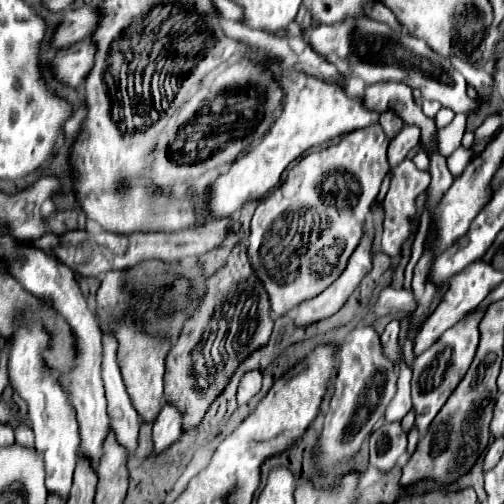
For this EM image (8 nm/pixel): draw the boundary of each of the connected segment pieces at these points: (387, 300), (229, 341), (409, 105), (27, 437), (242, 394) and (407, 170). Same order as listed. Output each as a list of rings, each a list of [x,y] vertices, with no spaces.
[[[385,288],[375,304],[375,314],[377,316],[387,316],[387,314],[413,314],[417,308],[417,300],[413,298],[413,292],[403,290],[395,290],[395,288]]]
[[[241,240],[225,264],[207,278],[195,314],[187,318],[177,344],[167,354],[165,402],[181,412],[183,430],[191,430],[203,420],[215,398],[229,386],[237,366],[251,352],[263,348],[271,332],[273,316],[269,296],[249,262],[247,242]]]
[[[381,82],[381,84],[373,84],[365,88],[363,94],[365,106],[369,110],[375,112],[385,112],[387,108],[395,110],[399,118],[403,118],[403,122],[407,124],[415,124],[421,128],[421,140],[429,146],[433,146],[433,138],[437,132],[435,120],[427,118],[413,102],[411,96],[411,88],[407,84],[397,84],[397,82]]]
[[[19,420],[19,426],[15,428],[15,440],[23,448],[33,448],[33,432],[25,426],[23,420]]]
[[[247,372],[237,390],[237,402],[247,404],[261,390],[261,372]]]
[[[405,158],[399,166],[395,166],[393,176],[391,176],[391,184],[389,184],[389,192],[385,194],[383,200],[383,210],[385,210],[385,220],[383,220],[383,252],[391,258],[399,256],[401,252],[401,244],[411,236],[415,222],[419,220],[419,208],[415,204],[417,196],[425,192],[425,188],[429,186],[429,172],[421,172],[417,170],[413,160]]]

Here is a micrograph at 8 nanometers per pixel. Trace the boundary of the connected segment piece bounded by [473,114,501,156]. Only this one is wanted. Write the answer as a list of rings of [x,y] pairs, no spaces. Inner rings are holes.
[[[493,114],[493,116],[489,116],[477,130],[475,130],[475,142],[473,142],[473,156],[479,156],[485,148],[487,148],[487,144],[489,144],[489,140],[491,140],[491,136],[497,132],[497,128],[501,126],[501,122],[499,122],[499,116],[497,114]]]

